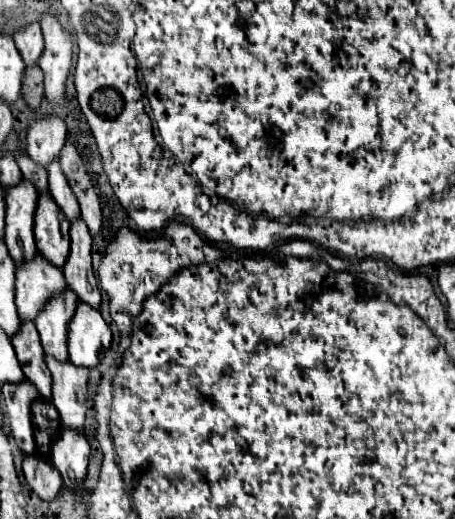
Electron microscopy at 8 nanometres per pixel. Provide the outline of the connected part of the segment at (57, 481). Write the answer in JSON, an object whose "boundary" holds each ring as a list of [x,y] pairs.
{"boundary":[[[25,456],[23,474],[33,494],[37,494],[41,500],[57,498],[57,494],[63,488],[63,480],[59,472],[53,468],[53,464],[47,458]]]}

